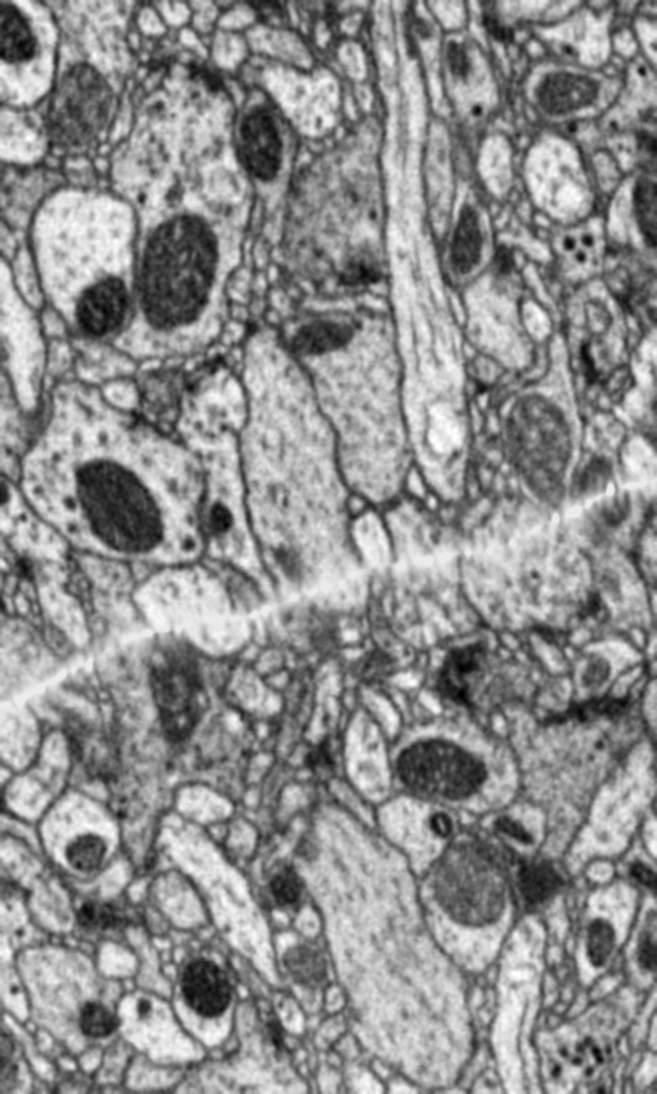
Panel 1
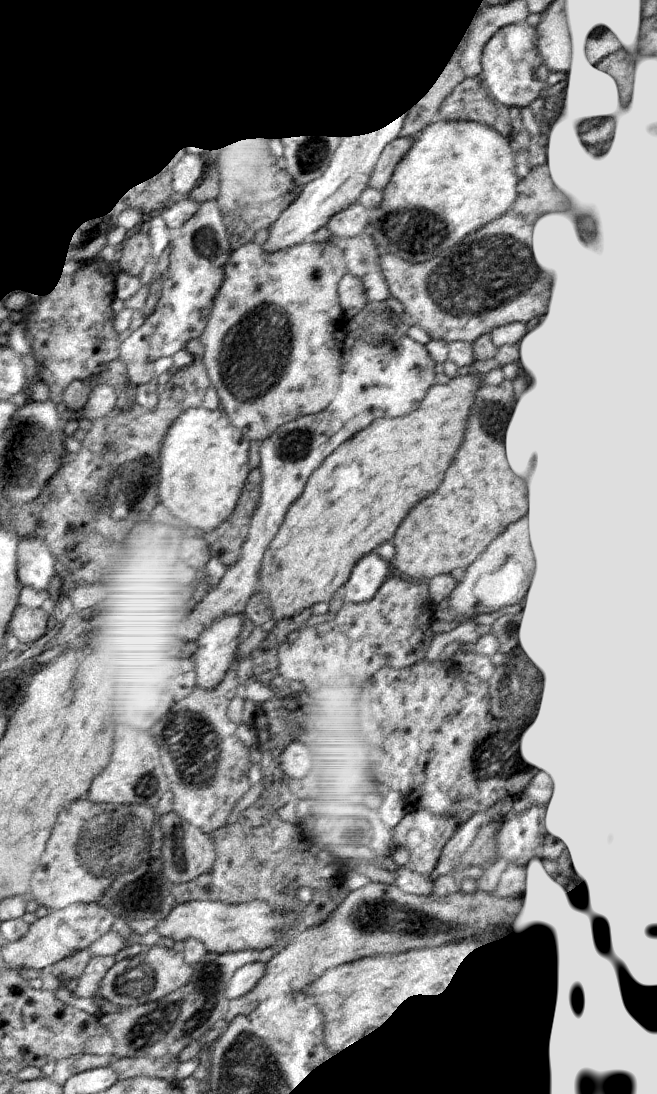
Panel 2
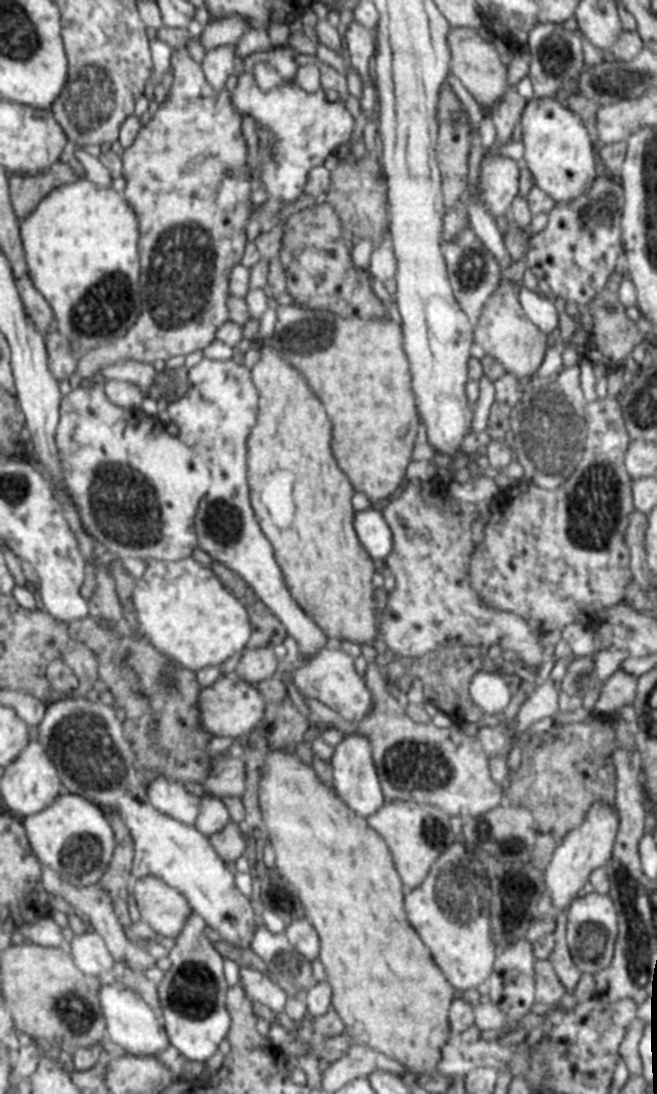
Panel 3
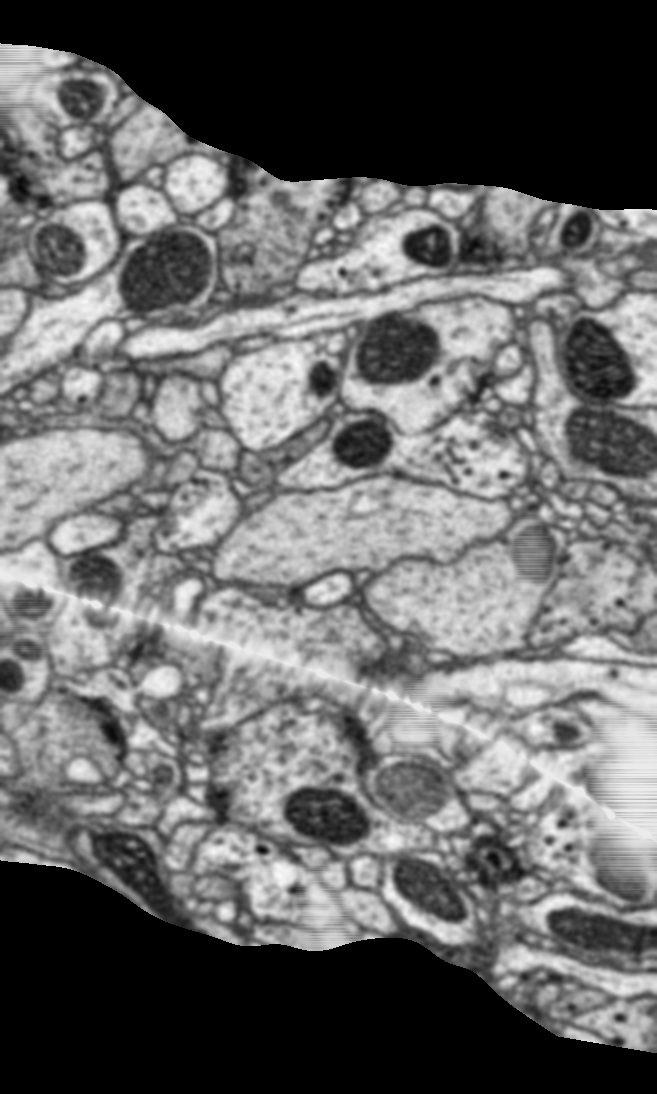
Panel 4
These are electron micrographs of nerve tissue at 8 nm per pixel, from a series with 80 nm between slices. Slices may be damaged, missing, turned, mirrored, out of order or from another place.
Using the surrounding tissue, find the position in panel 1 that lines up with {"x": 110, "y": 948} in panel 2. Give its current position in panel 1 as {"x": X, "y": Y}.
{"x": 557, "y": 943}

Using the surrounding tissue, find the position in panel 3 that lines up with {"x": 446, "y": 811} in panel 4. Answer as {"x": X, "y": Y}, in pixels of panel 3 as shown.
{"x": 567, "y": 394}

